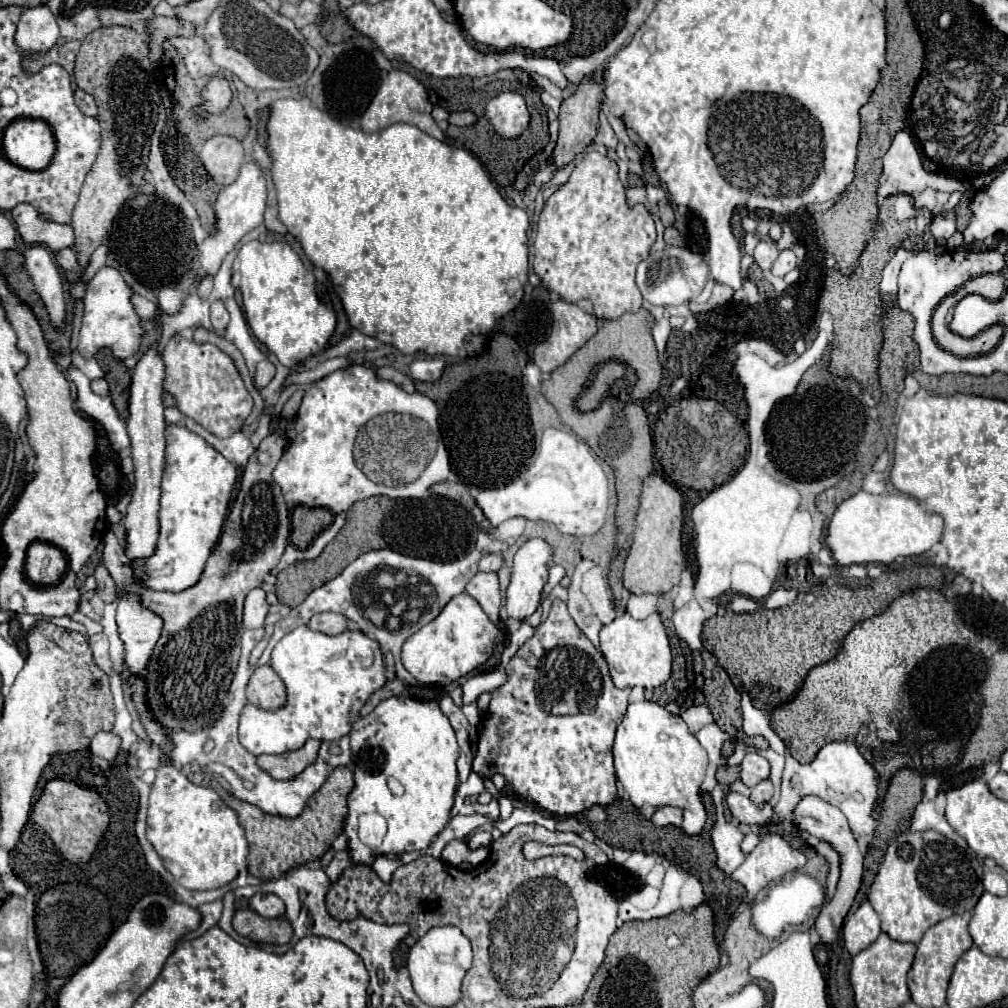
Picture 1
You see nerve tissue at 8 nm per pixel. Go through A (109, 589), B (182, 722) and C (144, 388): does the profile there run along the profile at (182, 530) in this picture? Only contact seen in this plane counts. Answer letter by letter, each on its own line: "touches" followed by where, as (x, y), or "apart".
A: apart
B: touches (204, 564)
C: touches (160, 492)

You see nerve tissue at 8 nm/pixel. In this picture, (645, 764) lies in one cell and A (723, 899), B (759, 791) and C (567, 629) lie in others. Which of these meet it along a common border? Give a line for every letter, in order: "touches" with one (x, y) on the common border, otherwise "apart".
A: touches (629, 800)
B: apart
C: touches (613, 764)

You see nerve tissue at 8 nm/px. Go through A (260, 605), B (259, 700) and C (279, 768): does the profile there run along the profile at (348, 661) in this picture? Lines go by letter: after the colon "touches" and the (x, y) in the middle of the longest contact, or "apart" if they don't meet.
A: apart
B: touches (285, 692)
C: touches (290, 750)

